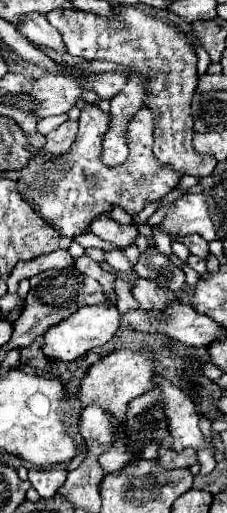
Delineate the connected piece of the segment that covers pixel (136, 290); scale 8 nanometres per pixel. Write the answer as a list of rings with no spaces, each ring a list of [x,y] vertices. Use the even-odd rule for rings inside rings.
[[[143,277],[133,279],[131,293],[139,301],[139,305],[143,309],[149,309],[149,313],[153,313],[153,315],[157,311],[161,311],[169,301],[175,301],[175,295],[169,293],[169,291],[161,291],[161,287],[157,285],[157,281],[143,279]]]

